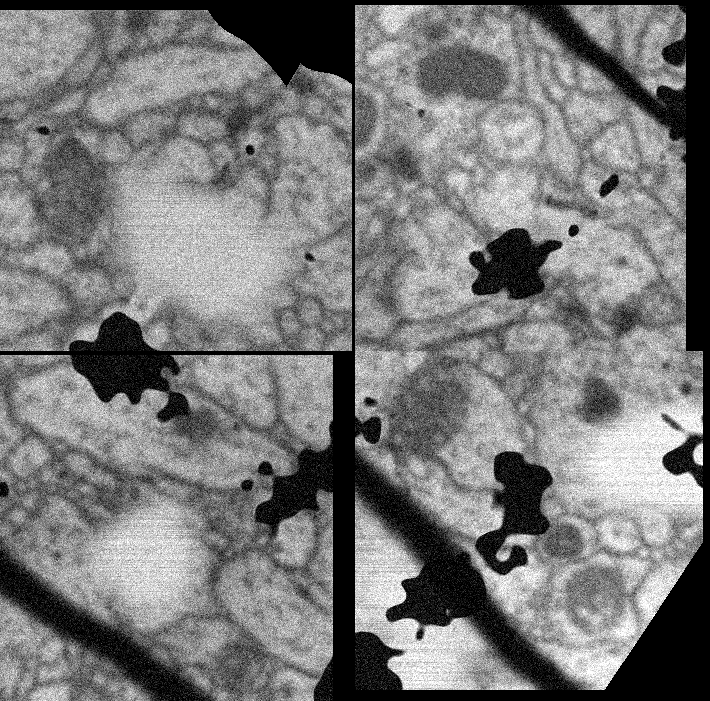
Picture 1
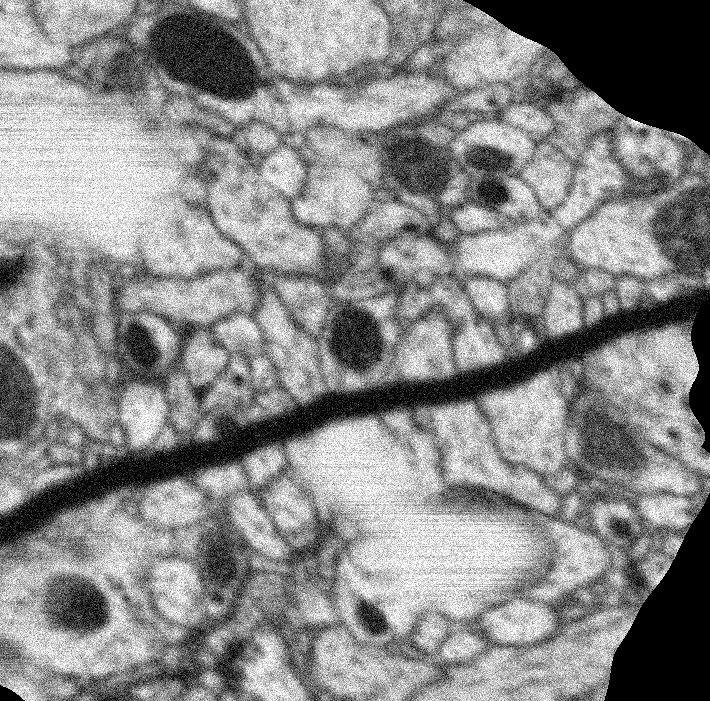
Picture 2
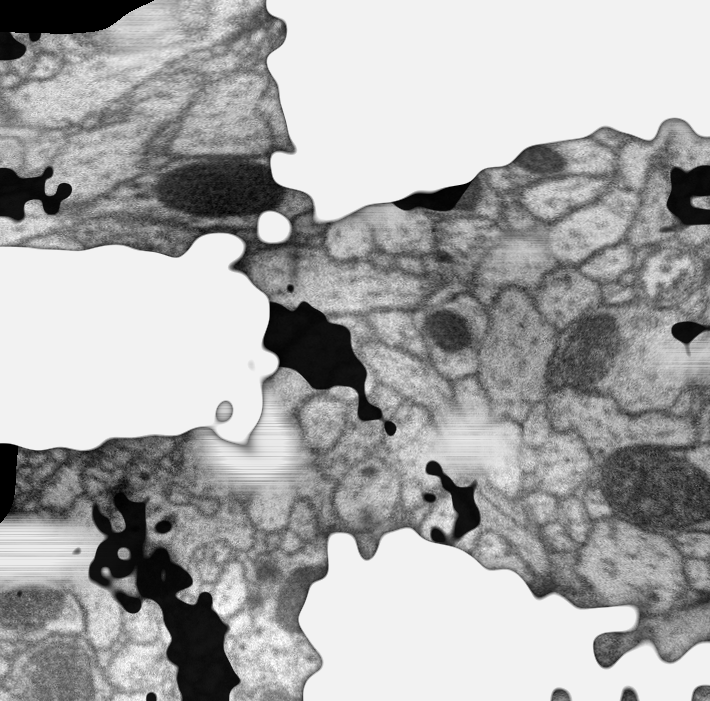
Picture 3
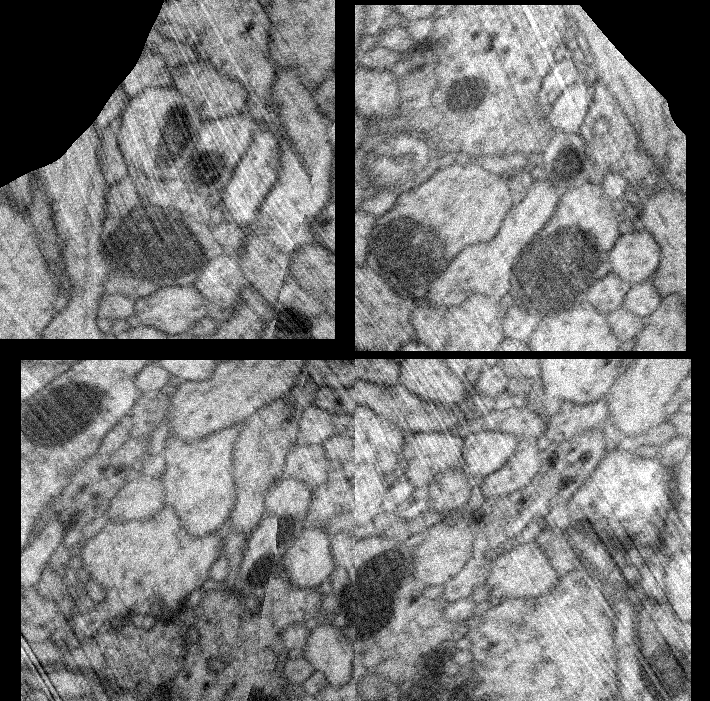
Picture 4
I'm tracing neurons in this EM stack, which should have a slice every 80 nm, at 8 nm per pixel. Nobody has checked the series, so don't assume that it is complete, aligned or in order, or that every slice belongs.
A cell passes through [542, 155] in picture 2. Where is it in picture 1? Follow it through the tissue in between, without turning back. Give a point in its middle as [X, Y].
[245, 203]

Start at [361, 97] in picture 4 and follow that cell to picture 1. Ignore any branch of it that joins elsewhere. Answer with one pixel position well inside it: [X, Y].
[261, 321]

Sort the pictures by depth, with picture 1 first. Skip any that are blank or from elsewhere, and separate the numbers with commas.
1, 4, 3, 2

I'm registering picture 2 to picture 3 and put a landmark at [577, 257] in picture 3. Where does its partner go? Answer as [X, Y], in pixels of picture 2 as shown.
[471, 273]

